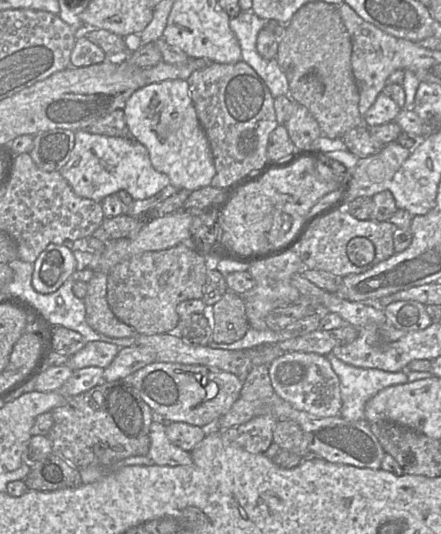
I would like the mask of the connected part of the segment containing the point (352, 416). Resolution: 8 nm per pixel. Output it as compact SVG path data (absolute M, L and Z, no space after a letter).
M331 353L325 357L340 381L340 416L345 420L365 421L364 410L368 400L387 387L408 382L406 370L386 372L359 368L342 362Z

